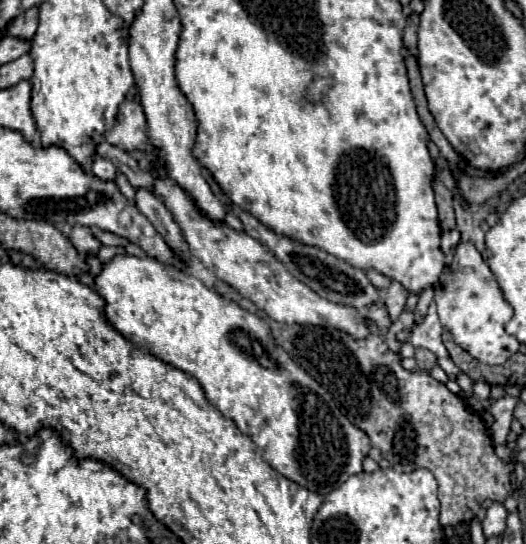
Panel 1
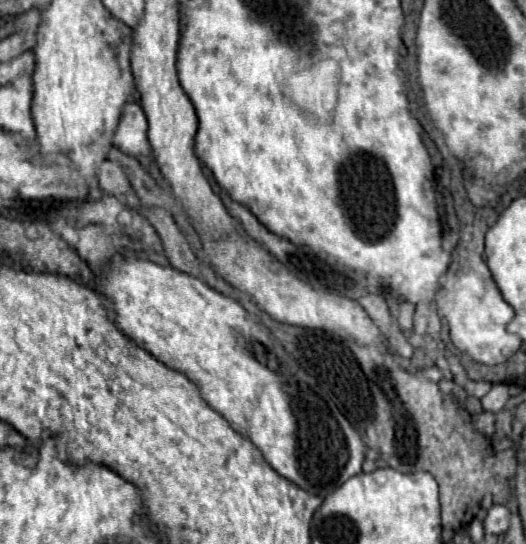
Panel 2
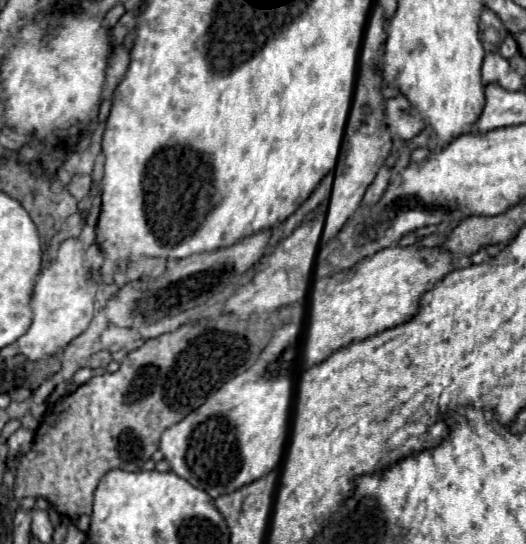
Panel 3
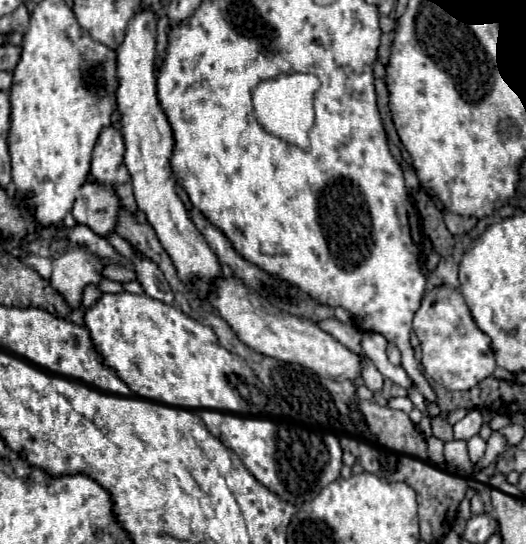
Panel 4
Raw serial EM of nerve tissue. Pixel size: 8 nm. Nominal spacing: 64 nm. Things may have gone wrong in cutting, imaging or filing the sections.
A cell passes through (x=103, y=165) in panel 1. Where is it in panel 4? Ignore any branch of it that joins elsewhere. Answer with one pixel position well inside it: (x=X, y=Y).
(x=96, y=205)

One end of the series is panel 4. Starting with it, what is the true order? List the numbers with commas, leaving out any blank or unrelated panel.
4, 2, 1, 3

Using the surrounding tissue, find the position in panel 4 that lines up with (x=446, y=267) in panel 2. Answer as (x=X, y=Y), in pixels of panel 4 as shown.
(x=420, y=294)

